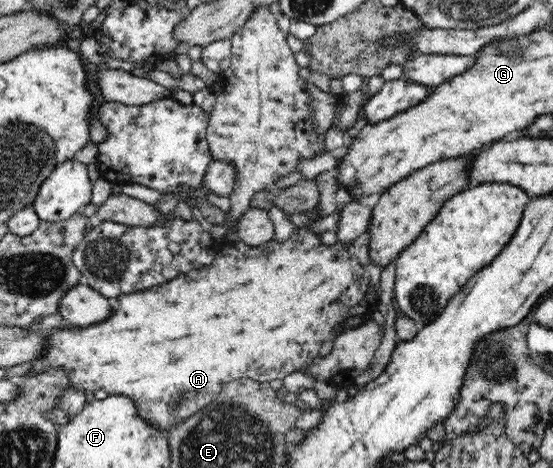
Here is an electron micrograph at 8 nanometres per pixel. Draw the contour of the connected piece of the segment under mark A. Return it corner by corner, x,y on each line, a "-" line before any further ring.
311,222
307,223
304,227
295,227
295,231
291,233
291,237
287,241
283,241
283,243
277,243
276,241
270,240
269,242
265,242
263,244
259,244
258,246
250,246
242,242
240,239
236,237
232,237
225,234
225,237
221,239
221,241
217,241
215,237
213,237
215,241
215,245
217,245
217,255
215,255
215,259
213,263
209,267
203,267
203,269
191,270
187,273
178,275
173,281
167,282
163,285
157,285
153,289
145,290
142,292
128,293
119,296
118,298
112,300
112,308
110,309
110,314
107,316
107,319
103,319
103,321
98,321
97,323
89,324
87,327
81,326
73,326
67,325
62,327
57,327
52,329
51,331
47,331
47,335
44,337
44,346
40,351
39,357
35,358
33,362
31,362
31,368
28,369
26,375
28,377
35,377
35,375
39,375
39,373
47,373
47,371
51,371
51,369
62,369
66,371
66,383
67,390
77,390
83,391
83,394
95,394
98,390
106,391
109,396
123,396
129,398
131,402
133,402
133,406
137,409
137,414
139,414
139,419
143,420
147,426
153,428
153,430
159,430
159,432
163,432
165,434
172,431
173,427
180,425
182,422
185,422
189,418
193,418
201,409
208,407
213,401
216,401
221,394
221,390
223,387
229,383
231,380
236,380
239,378
249,378
259,383
270,382
273,379
283,379
286,375
293,373
293,371
303,371
305,369
309,369
311,367
311,363
317,359
317,352
321,349
321,345
329,339
329,335
333,333
333,329
338,325
342,325
349,317
360,315
365,312
372,311
377,306
377,301
380,292
380,273
381,268
378,265
370,262
370,258
368,257
368,245
369,245
369,232
362,233
355,239
355,241
351,242
351,245
341,245
340,243
335,243
333,245
329,245
329,247
323,247
319,243
319,238
316,233
311,233
310,229
308,229
308,225

